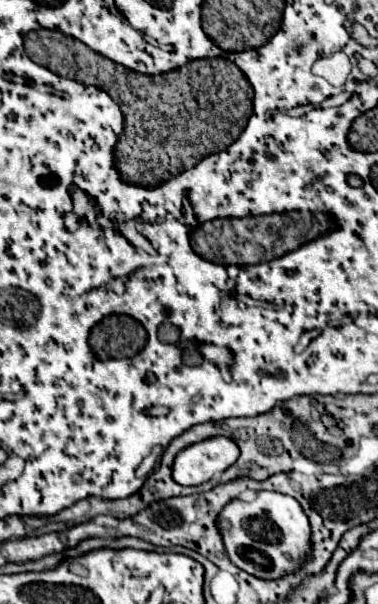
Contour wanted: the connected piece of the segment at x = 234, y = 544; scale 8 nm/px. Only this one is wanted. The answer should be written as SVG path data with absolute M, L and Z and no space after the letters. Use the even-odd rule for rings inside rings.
M258 491L256 499L246 503L242 499L228 501L222 513L218 515L218 531L222 533L222 541L230 561L242 571L260 577L260 579L278 579L284 573L294 573L304 557L310 553L310 523L304 515L300 503L294 497L276 493L276 491Z

